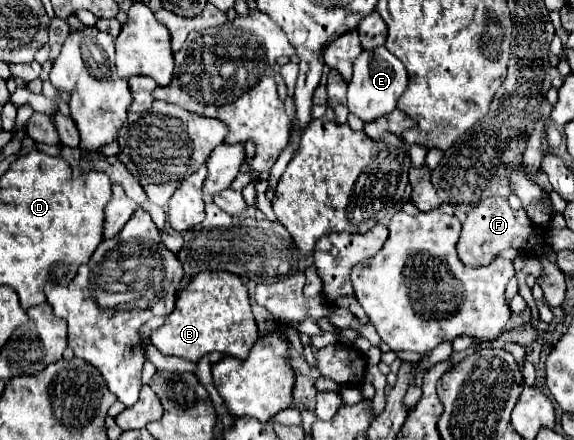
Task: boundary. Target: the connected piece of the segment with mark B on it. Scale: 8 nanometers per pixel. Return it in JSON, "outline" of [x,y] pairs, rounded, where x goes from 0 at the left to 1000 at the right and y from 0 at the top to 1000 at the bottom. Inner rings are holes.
{"outline":[[[348,620],[348,630],[338,630],[310,670],[307,702],[289,720],[279,748],[265,752],[261,770],[282,807],[307,807],[338,825],[369,798],[415,816],[432,811],[436,789],[449,770],[432,652],[404,620]]]}

